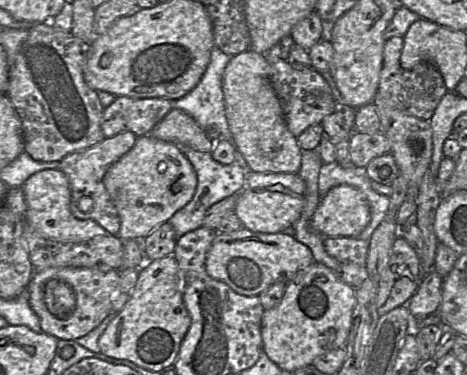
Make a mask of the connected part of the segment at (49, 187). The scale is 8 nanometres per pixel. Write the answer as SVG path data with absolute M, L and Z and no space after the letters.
M45 169L30 176L22 185L27 204L26 221L43 237L64 243L81 243L109 234L92 219L78 219L70 211L71 189L68 177L60 169Z

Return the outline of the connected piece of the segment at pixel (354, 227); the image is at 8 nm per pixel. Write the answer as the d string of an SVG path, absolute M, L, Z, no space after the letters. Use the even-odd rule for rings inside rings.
M343 184L331 188L321 198L310 227L323 237L357 237L370 219L366 195L358 188Z

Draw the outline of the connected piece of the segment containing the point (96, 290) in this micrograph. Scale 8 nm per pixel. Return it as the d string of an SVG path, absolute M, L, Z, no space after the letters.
M52 267L35 271L27 287L29 304L40 320L44 333L63 340L77 340L96 328L112 311L112 302L119 285L119 271L98 268Z

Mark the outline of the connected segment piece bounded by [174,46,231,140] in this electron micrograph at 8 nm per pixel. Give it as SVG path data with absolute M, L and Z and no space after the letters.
M214 46L199 83L188 94L174 101L174 108L192 116L203 130L207 126L217 126L222 139L229 140L231 132L225 114L222 79L230 58L231 56Z

